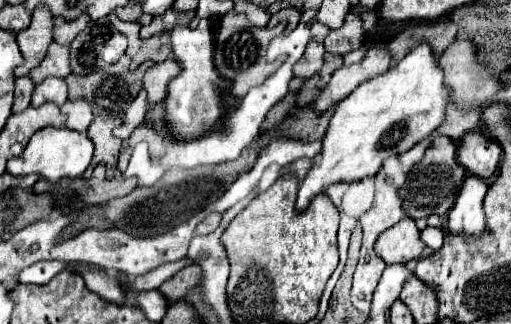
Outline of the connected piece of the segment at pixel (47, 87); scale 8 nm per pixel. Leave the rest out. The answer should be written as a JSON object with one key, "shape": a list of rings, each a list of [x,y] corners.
{"shape":[[[47,77],[45,81],[35,85],[31,105],[39,107],[41,103],[47,103],[47,101],[57,103],[57,105],[63,105],[67,101],[67,83],[65,83],[65,79]]]}

